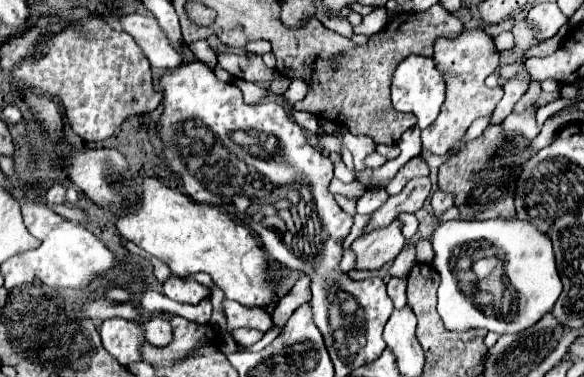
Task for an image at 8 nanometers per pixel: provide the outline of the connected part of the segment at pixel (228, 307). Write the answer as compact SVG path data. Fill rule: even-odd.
M230 300L224 302L224 314L226 314L226 332L232 332L236 328L254 328L260 332L268 332L274 324L268 310L246 308Z

